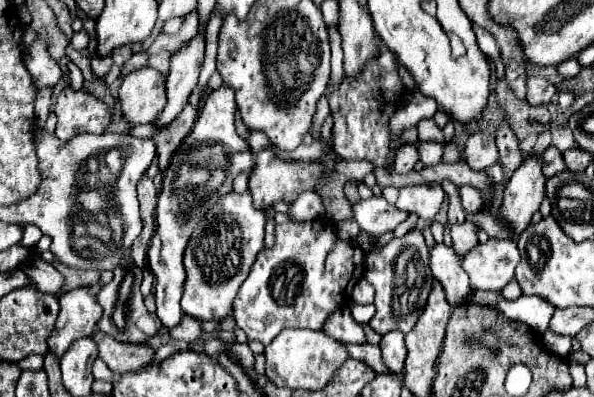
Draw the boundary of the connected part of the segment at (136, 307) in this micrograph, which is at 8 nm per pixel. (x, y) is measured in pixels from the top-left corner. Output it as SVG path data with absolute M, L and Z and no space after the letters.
M117 265L113 273L115 273L113 281L111 281L109 285L103 285L103 287L99 289L99 293L97 293L99 303L101 303L101 307L103 307L103 317L101 317L101 321L99 321L99 331L111 335L113 339L117 339L117 341L121 341L121 343L143 343L143 341L147 341L147 339L151 339L153 335L159 333L161 321L159 321L159 317L157 317L155 313L149 313L149 311L145 309L145 305L143 305L143 295L141 295L141 291L139 291L141 279L135 277L129 299L127 299L127 301L119 301L117 295L119 295L119 285L121 285L121 281L125 279L125 267L123 267L123 265Z

